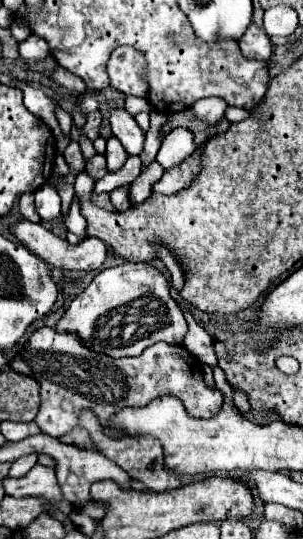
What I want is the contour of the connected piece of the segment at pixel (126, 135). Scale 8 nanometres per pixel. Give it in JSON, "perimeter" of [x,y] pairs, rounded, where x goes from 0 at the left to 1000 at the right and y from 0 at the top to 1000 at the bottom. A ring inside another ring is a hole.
{"perimeter":[[[373,204],[360,226],[366,226],[373,252],[399,260],[399,267],[406,267],[419,286],[452,289],[452,286],[472,282],[479,245],[452,234],[439,215],[426,215],[413,204]]]}

